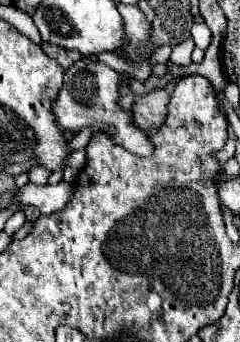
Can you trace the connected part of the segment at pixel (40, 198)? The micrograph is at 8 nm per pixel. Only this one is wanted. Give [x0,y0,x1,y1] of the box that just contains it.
[21,182,73,216]

